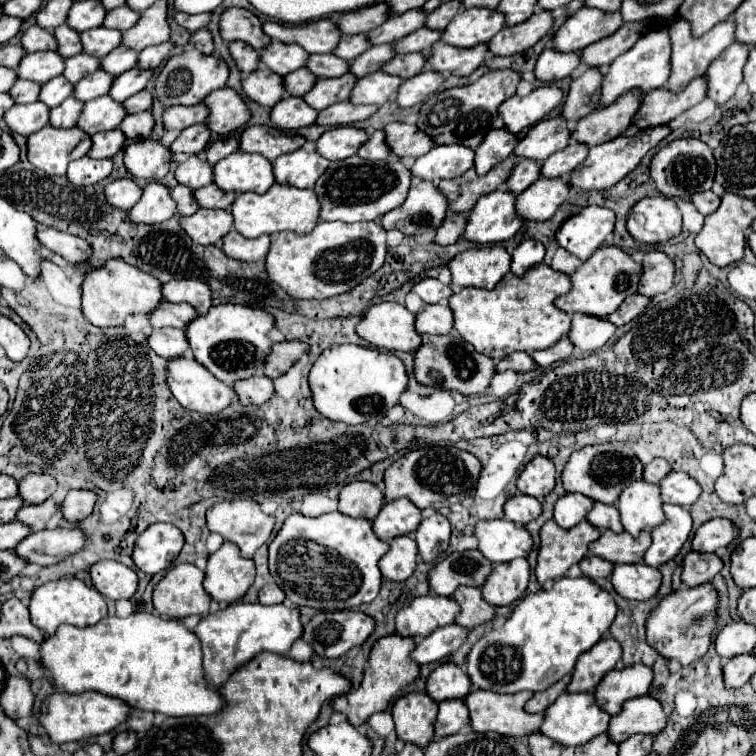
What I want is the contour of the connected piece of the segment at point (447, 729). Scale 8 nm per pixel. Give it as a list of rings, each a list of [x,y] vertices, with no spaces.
[[[461,700],[439,702],[439,714],[437,714],[437,720],[433,724],[435,738],[457,734],[467,724],[469,724],[469,712]]]

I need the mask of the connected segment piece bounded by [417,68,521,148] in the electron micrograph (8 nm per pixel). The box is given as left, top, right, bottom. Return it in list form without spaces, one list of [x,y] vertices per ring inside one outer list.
[[[503,68],[483,74],[477,82],[469,86],[441,90],[423,102],[417,126],[427,132],[435,144],[465,144],[469,148],[477,148],[477,144],[481,144],[485,134],[491,130],[493,120],[499,116],[497,108],[515,94],[519,82],[519,72]]]

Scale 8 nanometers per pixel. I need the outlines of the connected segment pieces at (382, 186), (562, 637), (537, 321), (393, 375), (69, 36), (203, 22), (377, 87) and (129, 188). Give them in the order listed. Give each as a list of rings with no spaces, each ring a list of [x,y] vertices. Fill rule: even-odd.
[[[351,156],[339,162],[331,162],[327,172],[317,180],[315,194],[321,202],[321,220],[339,222],[369,222],[381,218],[385,212],[401,206],[409,192],[413,174],[399,160],[367,162],[359,156]]]
[[[587,576],[559,578],[551,590],[527,594],[515,606],[511,618],[501,628],[495,628],[487,632],[483,638],[479,638],[479,642],[471,648],[465,660],[467,676],[471,678],[473,688],[491,690],[497,694],[515,694],[521,690],[529,692],[547,690],[551,684],[573,672],[577,656],[587,652],[597,640],[601,640],[601,636],[609,630],[615,614],[617,614],[615,600],[611,598],[609,592],[601,590],[591,578]]]
[[[537,264],[529,268],[529,272],[525,272],[525,276],[521,278],[509,272],[493,290],[461,288],[449,298],[449,308],[453,310],[455,318],[453,328],[461,334],[465,342],[473,344],[477,352],[493,360],[501,360],[515,350],[527,354],[535,350],[545,350],[571,328],[571,316],[561,312],[553,304],[553,300],[569,292],[569,288],[569,276],[555,272],[547,264]]]
[[[341,344],[321,352],[309,372],[309,386],[315,410],[325,418],[345,424],[363,424],[383,418],[387,410],[399,402],[401,392],[407,388],[407,374],[403,362],[393,352]]]
[[[61,24],[59,28],[55,28],[55,38],[59,42],[57,52],[61,56],[69,58],[69,56],[75,56],[75,54],[83,52],[83,48],[81,48],[81,34],[73,32],[73,28],[69,28],[67,24]]]
[[[177,12],[175,14],[175,20],[185,26],[189,32],[197,32],[201,28],[205,28],[211,20],[211,14],[183,14],[183,12]]]
[[[377,70],[377,72],[357,80],[353,94],[351,94],[351,102],[353,104],[377,104],[377,106],[381,106],[389,100],[389,96],[393,92],[397,92],[401,82],[403,82],[403,78]]]
[[[119,178],[113,180],[111,184],[107,184],[105,188],[105,196],[107,200],[115,206],[115,208],[123,208],[123,210],[131,210],[137,200],[141,198],[141,188],[135,184],[133,178]]]

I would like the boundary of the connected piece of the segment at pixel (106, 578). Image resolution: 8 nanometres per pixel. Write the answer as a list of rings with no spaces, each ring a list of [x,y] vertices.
[[[101,560],[91,566],[93,588],[111,600],[131,598],[137,590],[137,574],[121,562]]]

